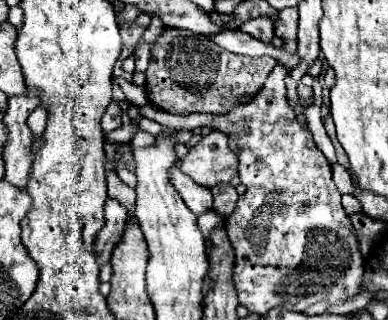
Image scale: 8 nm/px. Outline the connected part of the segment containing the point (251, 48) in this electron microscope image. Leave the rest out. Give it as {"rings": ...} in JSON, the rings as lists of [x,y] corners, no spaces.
{"rings":[[[226,28],[222,32],[216,34],[200,34],[200,38],[216,42],[220,48],[228,50],[228,52],[236,52],[236,54],[246,54],[246,56],[272,56],[278,62],[284,62],[288,66],[288,70],[296,64],[296,54],[286,54],[282,48],[274,48],[272,44],[264,44],[260,40],[256,40],[254,36],[242,32],[242,30],[232,30]]]}

